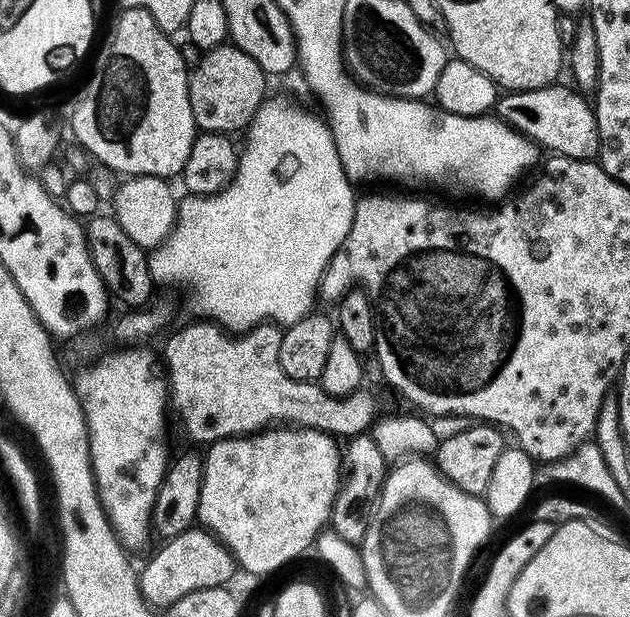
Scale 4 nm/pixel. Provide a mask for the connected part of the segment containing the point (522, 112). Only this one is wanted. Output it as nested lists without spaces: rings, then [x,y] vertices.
[[[557,82],[531,91],[506,93],[498,99],[495,114],[538,147],[549,149],[547,151],[550,153],[576,160],[594,159],[600,148],[598,124],[595,122],[592,105],[582,93],[567,86]]]

